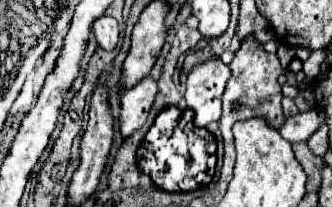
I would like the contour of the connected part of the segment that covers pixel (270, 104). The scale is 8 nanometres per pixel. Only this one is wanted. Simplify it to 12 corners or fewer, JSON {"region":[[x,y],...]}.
{"region":[[250,34],[232,62],[220,130],[264,116],[280,128],[284,72]]}

